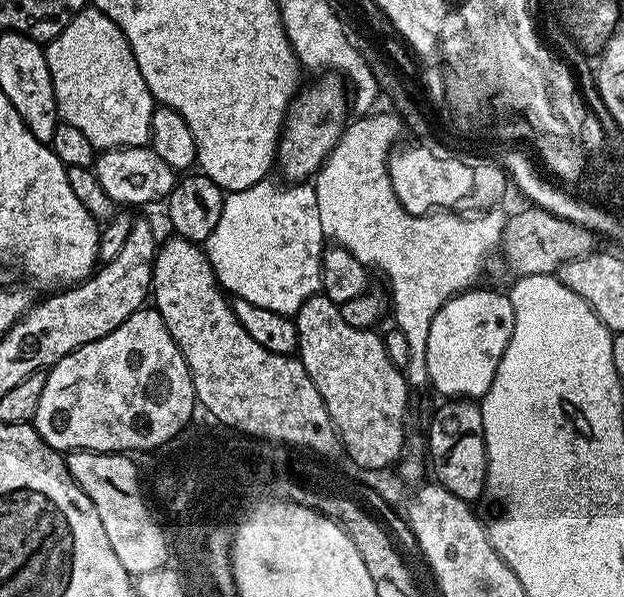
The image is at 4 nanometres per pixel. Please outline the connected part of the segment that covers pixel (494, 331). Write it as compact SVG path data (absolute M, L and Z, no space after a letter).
M478 289L463 290L448 299L428 328L424 369L435 392L446 400L485 398L508 340L512 340L514 313L509 293Z

